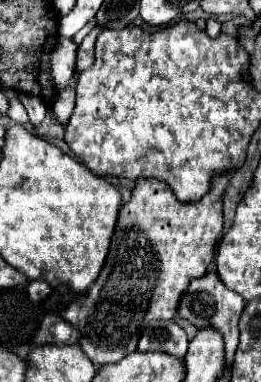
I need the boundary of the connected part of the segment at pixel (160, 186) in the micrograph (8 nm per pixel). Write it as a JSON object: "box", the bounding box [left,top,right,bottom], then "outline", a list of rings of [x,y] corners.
{"box":[63,172,231,366],"outline":[[[231,172],[213,178],[213,190],[201,202],[181,202],[167,182],[137,178],[133,196],[121,206],[107,260],[87,296],[71,302],[63,318],[81,332],[81,350],[95,366],[119,362],[137,350],[141,330],[151,320],[171,320],[179,298],[193,278],[207,272],[215,256],[215,244],[223,230],[223,192]]]}

